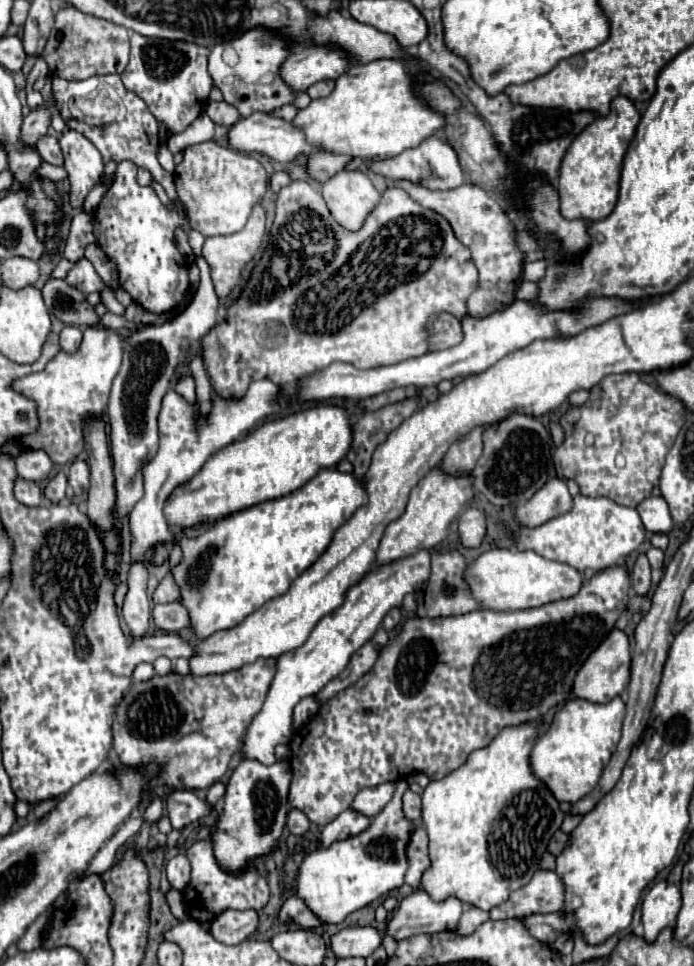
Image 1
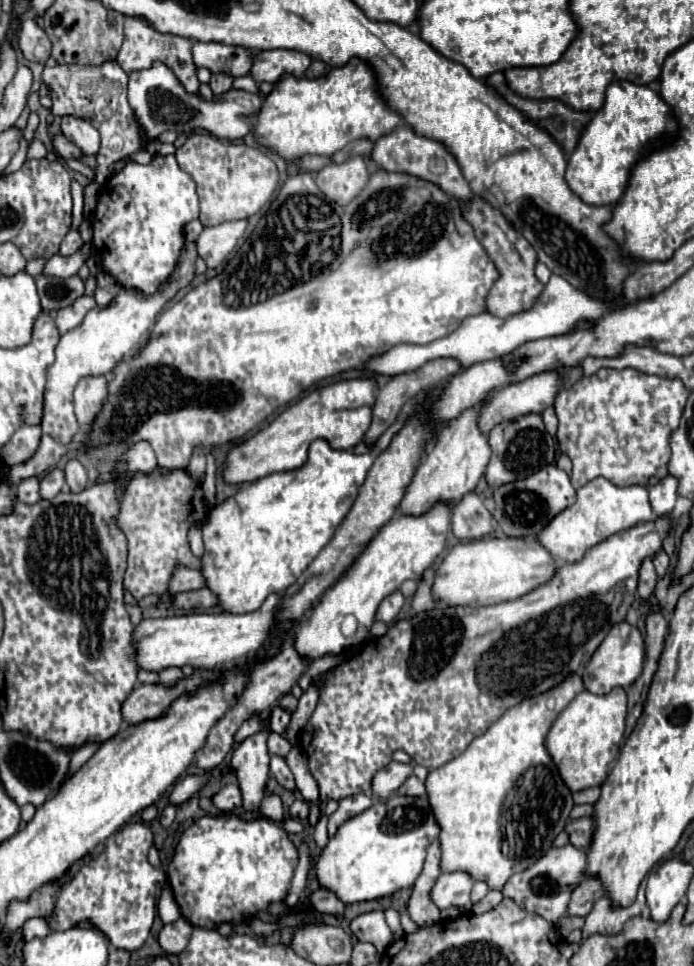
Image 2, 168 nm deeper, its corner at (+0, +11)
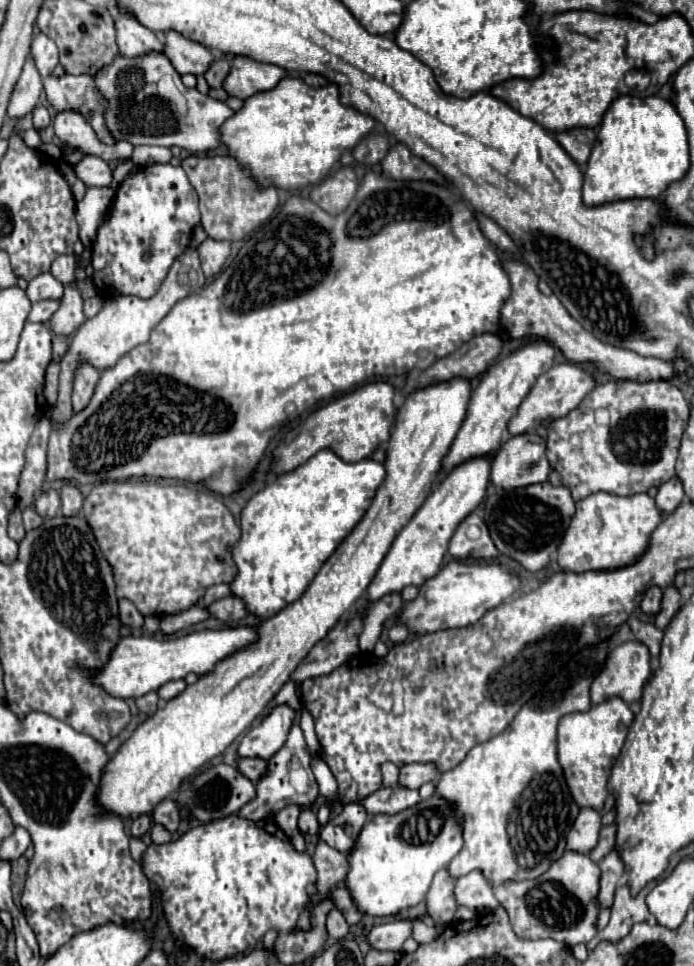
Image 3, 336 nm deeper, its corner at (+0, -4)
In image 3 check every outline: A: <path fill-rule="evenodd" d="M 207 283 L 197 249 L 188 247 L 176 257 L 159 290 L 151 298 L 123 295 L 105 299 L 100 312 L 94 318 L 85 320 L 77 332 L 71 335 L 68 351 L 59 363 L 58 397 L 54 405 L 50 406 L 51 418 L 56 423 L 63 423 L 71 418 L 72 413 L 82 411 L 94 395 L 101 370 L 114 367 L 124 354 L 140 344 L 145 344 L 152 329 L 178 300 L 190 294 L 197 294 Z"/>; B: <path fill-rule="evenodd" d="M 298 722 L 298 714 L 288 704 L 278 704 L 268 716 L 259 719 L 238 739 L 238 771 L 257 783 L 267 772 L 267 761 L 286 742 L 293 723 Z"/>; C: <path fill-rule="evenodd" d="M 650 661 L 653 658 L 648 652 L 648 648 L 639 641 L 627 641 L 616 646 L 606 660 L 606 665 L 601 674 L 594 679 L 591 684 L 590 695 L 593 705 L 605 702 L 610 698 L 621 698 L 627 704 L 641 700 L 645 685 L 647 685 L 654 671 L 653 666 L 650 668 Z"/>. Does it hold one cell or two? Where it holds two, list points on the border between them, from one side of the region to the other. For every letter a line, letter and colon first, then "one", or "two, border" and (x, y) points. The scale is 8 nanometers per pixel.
A: two, border (100, 371), (85, 361), (82, 361), (75, 368), (70, 396), (73, 412)
B: two, border (240, 757), (261, 757), (267, 760)
C: one

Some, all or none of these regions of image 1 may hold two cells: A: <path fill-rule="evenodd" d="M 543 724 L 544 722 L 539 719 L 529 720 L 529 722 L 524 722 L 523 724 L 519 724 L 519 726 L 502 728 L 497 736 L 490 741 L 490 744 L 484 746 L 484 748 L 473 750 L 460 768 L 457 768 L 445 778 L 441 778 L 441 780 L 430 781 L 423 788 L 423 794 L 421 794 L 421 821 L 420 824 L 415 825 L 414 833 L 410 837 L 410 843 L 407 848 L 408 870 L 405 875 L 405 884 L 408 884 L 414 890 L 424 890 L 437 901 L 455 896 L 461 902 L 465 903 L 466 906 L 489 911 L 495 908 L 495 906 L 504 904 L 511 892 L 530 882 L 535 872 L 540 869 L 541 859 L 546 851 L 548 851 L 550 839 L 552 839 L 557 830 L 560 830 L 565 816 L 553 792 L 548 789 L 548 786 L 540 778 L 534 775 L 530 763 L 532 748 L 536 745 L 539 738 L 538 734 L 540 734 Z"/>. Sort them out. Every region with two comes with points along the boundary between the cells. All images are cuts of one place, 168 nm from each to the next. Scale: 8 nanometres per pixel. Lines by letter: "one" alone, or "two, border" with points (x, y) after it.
A: two, border (420, 823), (428, 839), (428, 857), (430, 860), (430, 864), (421, 876), (421, 888)

